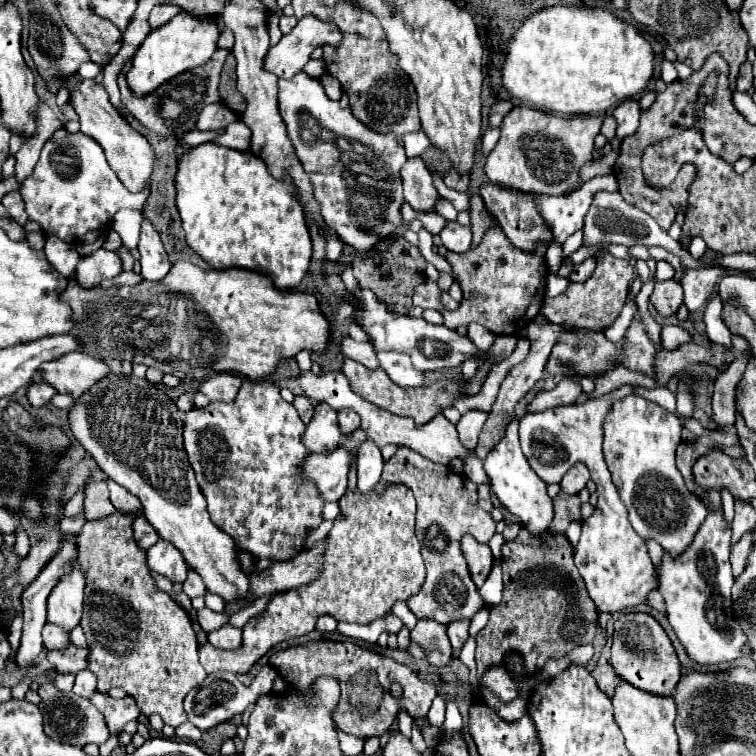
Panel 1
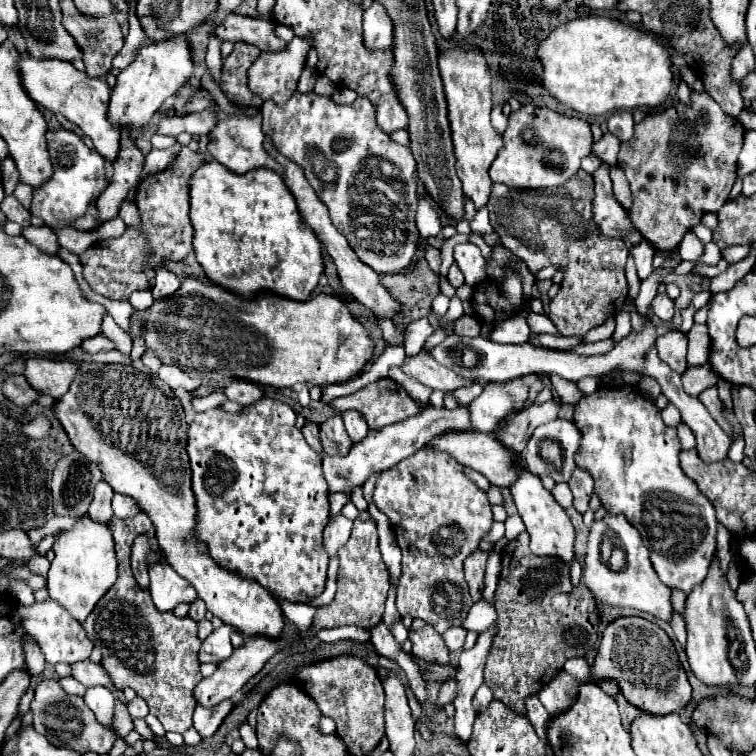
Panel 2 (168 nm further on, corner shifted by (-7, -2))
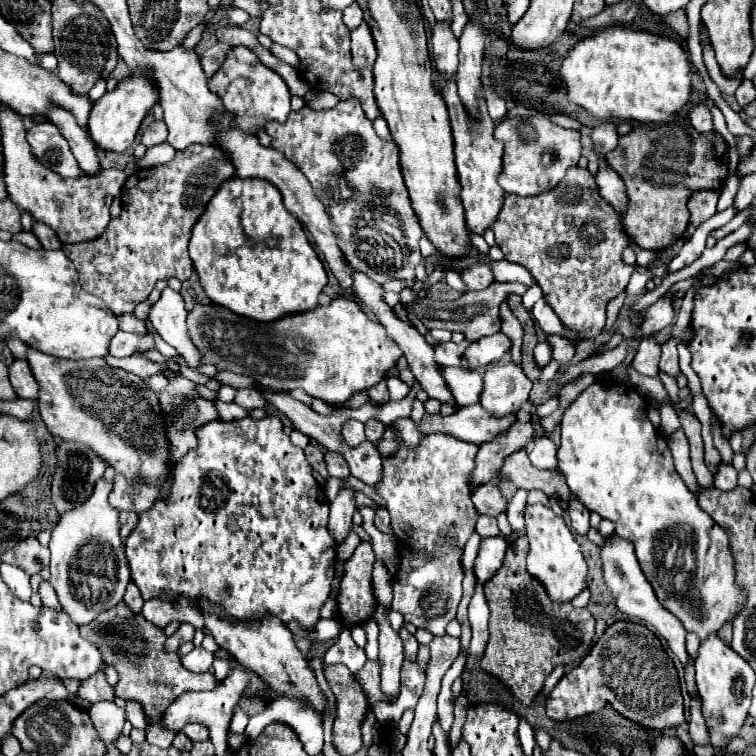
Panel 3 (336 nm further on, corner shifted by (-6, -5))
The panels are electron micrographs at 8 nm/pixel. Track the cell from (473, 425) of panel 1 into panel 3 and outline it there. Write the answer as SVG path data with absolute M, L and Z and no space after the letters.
M492 363L484 371L484 389L480 405L494 417L516 415L532 391L532 381L516 363Z

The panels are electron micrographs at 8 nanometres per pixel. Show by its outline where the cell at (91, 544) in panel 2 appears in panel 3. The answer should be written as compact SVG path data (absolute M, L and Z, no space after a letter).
M102 477L88 503L58 519L50 539L50 583L56 589L62 609L78 625L90 623L102 611L120 603L130 583L130 567L118 535L118 511L108 503L110 489L112 483Z

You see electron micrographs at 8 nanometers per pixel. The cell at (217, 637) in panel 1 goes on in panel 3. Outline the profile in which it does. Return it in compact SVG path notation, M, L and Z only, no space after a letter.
M194 647L182 659L184 659L184 667L190 667L190 671L194 671L194 673L202 673L202 671L208 671L212 667L216 653L210 653L204 647Z

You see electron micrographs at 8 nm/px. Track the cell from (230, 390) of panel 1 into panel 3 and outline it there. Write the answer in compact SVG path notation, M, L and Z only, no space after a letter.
M238 389L234 403L244 407L244 409L254 409L254 407L264 407L266 405L264 397L256 389Z

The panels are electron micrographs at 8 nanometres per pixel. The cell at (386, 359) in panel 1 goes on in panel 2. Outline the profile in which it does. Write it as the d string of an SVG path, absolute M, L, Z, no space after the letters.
M421 352L415 358L405 358L401 368L407 376L417 378L425 386L437 388L443 392L453 392L453 390L459 390L459 388L473 384L473 378L465 378L465 376L455 374L453 370L449 370L443 364L439 364L437 360L433 360L433 356L427 356L425 352Z

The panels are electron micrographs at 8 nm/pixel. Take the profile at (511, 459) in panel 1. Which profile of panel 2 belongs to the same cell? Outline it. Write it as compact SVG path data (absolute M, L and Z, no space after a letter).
M519 470L519 480L511 486L511 494L513 494L515 506L525 522L525 528L531 536L531 544L529 544L531 552L535 556L557 556L561 562L571 566L571 562L575 558L575 530L573 530L569 516L555 502L551 492L543 488L541 480L535 474L531 474L529 470Z

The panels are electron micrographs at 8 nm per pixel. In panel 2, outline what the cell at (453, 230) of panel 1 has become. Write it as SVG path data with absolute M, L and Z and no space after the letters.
M471 242L457 244L455 246L455 262L463 272L467 286L475 288L477 284L487 280L487 268L485 268L487 262L475 244L471 244Z

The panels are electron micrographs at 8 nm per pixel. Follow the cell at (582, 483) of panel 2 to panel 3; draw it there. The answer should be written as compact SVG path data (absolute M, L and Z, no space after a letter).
M574 495L568 499L568 517L570 517L570 525L576 533L580 535L586 535L588 529L590 529L590 523L588 523L588 509L584 507L584 503L580 499L576 499Z

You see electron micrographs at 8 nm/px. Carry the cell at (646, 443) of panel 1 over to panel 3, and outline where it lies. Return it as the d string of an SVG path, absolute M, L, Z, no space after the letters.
M596 381L568 405L560 425L562 443L558 459L570 491L590 511L610 519L616 525L616 535L634 543L640 567L652 583L660 603L682 621L686 631L696 633L700 641L736 617L744 603L744 591L734 583L734 559L730 555L728 535L708 513L700 509L696 495L676 473L666 439L646 415L646 399L630 385Z

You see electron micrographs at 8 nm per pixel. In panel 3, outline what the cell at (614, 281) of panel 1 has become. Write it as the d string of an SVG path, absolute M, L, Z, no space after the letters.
M572 167L572 169L568 171L568 175L566 175L554 189L544 191L544 193L534 195L534 197L520 197L520 195L506 193L506 195L504 195L504 205L502 205L502 209L500 209L498 217L496 217L496 221L492 223L492 231L494 231L494 235L496 235L496 243L500 245L504 257L506 257L508 261L514 261L514 263L524 265L524 267L534 275L534 279L538 281L538 285L540 285L542 291L544 291L544 299L546 299L548 305L554 309L554 313L560 317L564 329L576 333L580 339L594 339L594 337L598 337L598 335L602 333L604 321L606 321L606 305L608 305L610 299L614 299L614 297L618 297L620 293L624 293L624 289L626 289L626 285L628 285L628 279L630 279L630 275L634 273L634 269L622 261L622 251L628 247L626 231L622 229L622 223L620 223L618 215L614 213L614 209L600 197L598 185L596 185L596 181L594 181L594 177L590 175L588 169Z

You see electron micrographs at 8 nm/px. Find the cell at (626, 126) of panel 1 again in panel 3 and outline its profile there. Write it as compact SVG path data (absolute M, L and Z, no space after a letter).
M610 121L598 125L598 127L594 129L594 133L592 133L594 145L596 145L600 151L604 151L604 153L614 151L616 145L618 145L618 139L620 139L620 135L618 135L618 131L616 131L616 125L610 123Z

